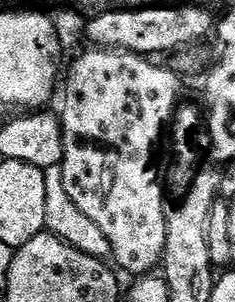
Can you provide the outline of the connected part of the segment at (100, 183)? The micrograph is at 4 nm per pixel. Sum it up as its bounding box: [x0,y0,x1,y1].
[61,49,180,277]

